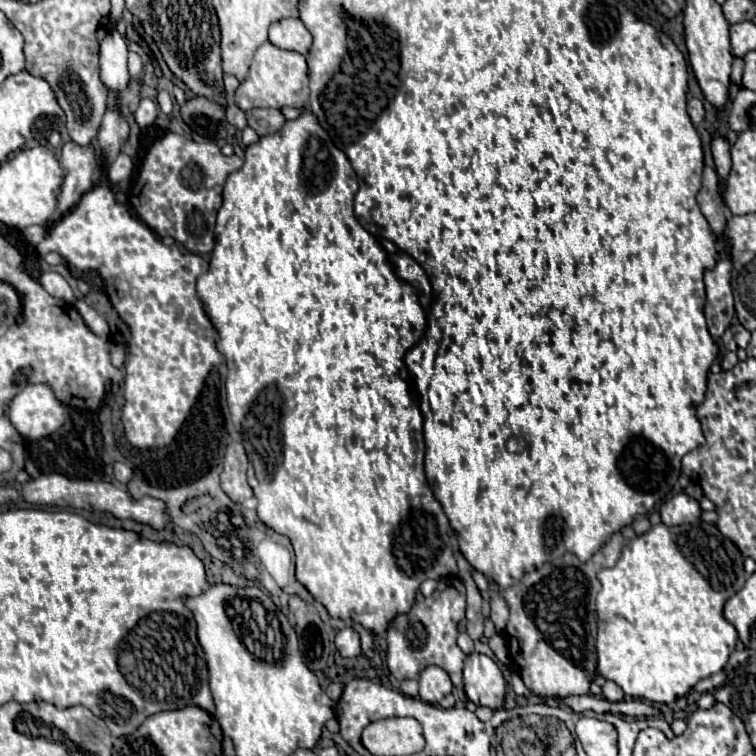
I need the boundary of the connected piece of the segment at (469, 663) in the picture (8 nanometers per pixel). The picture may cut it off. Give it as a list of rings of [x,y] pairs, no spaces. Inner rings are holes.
[[[472,652],[464,660],[464,692],[476,706],[500,708],[506,696],[506,680],[496,662]]]

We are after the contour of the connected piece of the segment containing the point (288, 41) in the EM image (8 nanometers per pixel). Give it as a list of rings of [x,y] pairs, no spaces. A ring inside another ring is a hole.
[[[284,18],[270,26],[270,42],[278,48],[306,56],[312,46],[312,34],[308,34],[308,28],[300,22],[300,18]]]

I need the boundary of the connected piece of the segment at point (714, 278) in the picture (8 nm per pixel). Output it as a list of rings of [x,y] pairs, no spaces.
[[[718,260],[714,270],[704,274],[704,282],[706,282],[704,314],[706,314],[708,332],[712,338],[720,338],[734,318],[730,270],[732,270],[730,260]]]

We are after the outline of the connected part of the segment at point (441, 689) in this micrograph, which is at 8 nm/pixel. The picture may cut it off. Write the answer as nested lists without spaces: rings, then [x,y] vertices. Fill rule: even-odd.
[[[426,666],[418,678],[420,698],[428,704],[438,704],[446,694],[452,692],[452,682],[448,672],[440,666]]]

